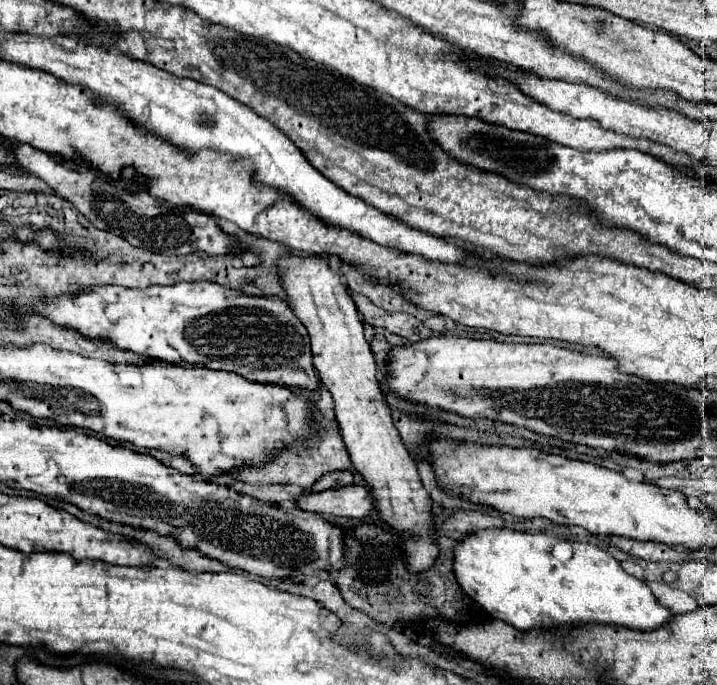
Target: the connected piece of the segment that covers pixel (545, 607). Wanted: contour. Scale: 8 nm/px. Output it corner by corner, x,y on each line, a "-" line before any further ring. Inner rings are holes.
479,529
469,533
455,549
455,577
461,589
477,601
491,617
497,617
519,631
537,627
559,627
567,629
581,623
605,623
625,625
629,629
651,631
665,625
673,613
657,603
651,589
637,577
623,571
617,559
605,549
591,543
559,541
559,537
547,533
525,533
515,529

